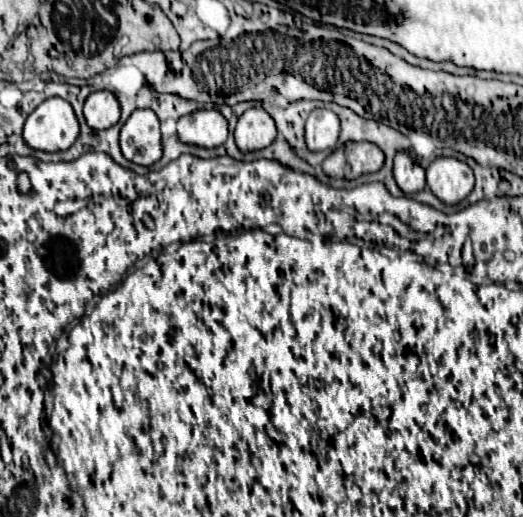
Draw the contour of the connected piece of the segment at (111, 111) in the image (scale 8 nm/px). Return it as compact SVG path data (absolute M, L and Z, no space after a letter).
M107 90L91 92L87 96L87 100L85 100L85 106L83 106L85 122L93 130L111 128L113 124L117 124L119 114L121 114L119 104L117 104L115 96L111 92L107 92Z

